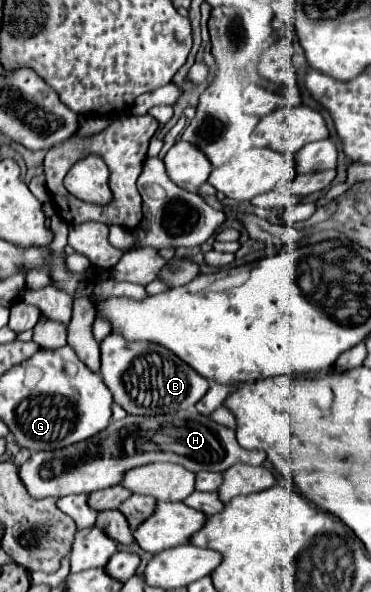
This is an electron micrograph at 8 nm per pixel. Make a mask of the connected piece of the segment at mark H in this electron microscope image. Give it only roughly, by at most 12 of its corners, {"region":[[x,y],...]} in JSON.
{"region":[[180,413],[106,429],[20,467],[32,497],[120,485],[170,461],[198,471],[262,465],[234,429]]}

